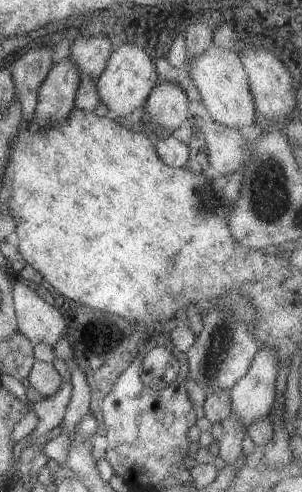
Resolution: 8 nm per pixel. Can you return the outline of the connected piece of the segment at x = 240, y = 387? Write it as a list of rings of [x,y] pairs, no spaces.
[[[259,348],[245,376],[228,390],[230,412],[244,429],[268,416],[275,396],[275,374],[278,364],[272,349]]]

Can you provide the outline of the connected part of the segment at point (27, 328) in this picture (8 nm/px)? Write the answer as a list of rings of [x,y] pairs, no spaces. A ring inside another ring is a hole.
[[[18,277],[12,280],[12,301],[16,316],[16,330],[29,340],[31,345],[41,343],[53,348],[60,337],[66,334],[65,322],[61,314],[37,296],[34,286]]]

